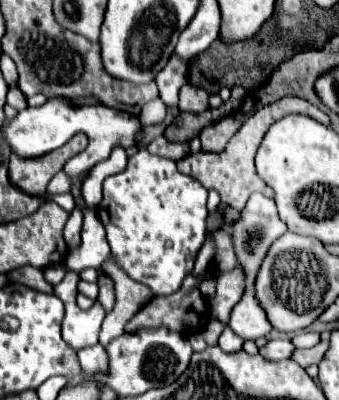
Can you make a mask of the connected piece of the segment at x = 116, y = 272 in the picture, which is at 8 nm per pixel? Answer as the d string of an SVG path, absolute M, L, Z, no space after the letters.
M113 255L107 257L105 263L99 267L107 277L113 279L115 287L115 307L113 311L105 317L101 333L99 333L99 343L107 345L113 341L117 335L121 335L121 325L125 325L143 303L149 303L153 293L142 283L137 283L127 277L127 273L113 261Z

